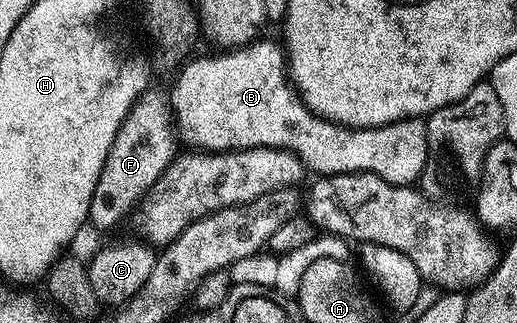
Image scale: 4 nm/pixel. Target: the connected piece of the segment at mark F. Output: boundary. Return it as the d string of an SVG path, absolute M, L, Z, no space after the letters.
M147 91L138 98L136 104L130 109L125 122L119 127L115 139L111 143L111 151L107 151L107 159L103 163L103 171L99 175L99 183L95 183L95 191L91 195L89 208L90 226L97 229L113 229L137 204L146 200L150 187L165 173L165 168L175 159L173 141L175 142L175 122L171 116L171 101L168 96L161 93Z

